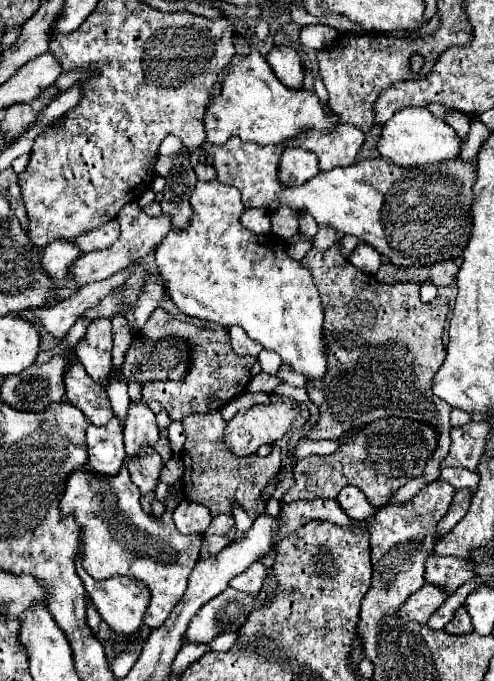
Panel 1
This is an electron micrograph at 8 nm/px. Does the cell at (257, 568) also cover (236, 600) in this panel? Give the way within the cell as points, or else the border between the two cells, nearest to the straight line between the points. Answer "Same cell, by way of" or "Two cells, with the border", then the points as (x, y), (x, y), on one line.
Two cells, with the border (229, 588), (234, 588), (238, 591), (245, 591), (249, 594), (259, 593), (261, 591), (261, 588), (263, 587), (265, 576), (267, 575), (267, 568)

